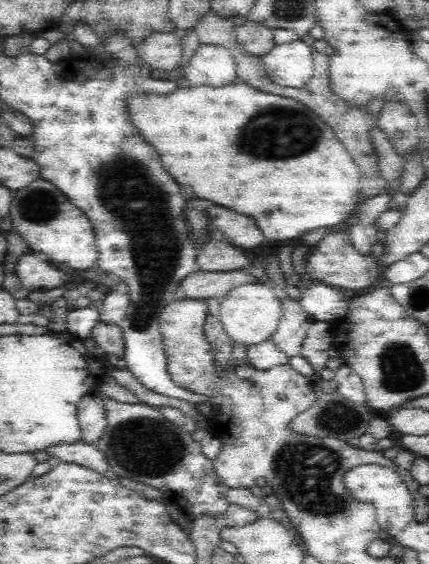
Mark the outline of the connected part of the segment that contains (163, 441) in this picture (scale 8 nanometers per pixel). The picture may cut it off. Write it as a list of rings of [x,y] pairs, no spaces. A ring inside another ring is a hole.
[[[106,395],[102,397],[105,404],[106,428],[96,447],[104,453],[108,466],[116,471],[117,476],[156,488],[164,494],[166,503],[175,504],[182,514],[189,517],[189,520],[202,514],[222,518],[230,505],[226,497],[229,488],[220,481],[214,470],[213,461],[202,453],[200,443],[193,439],[193,435],[166,420],[158,408],[140,401],[138,404],[126,404],[112,400]]]

